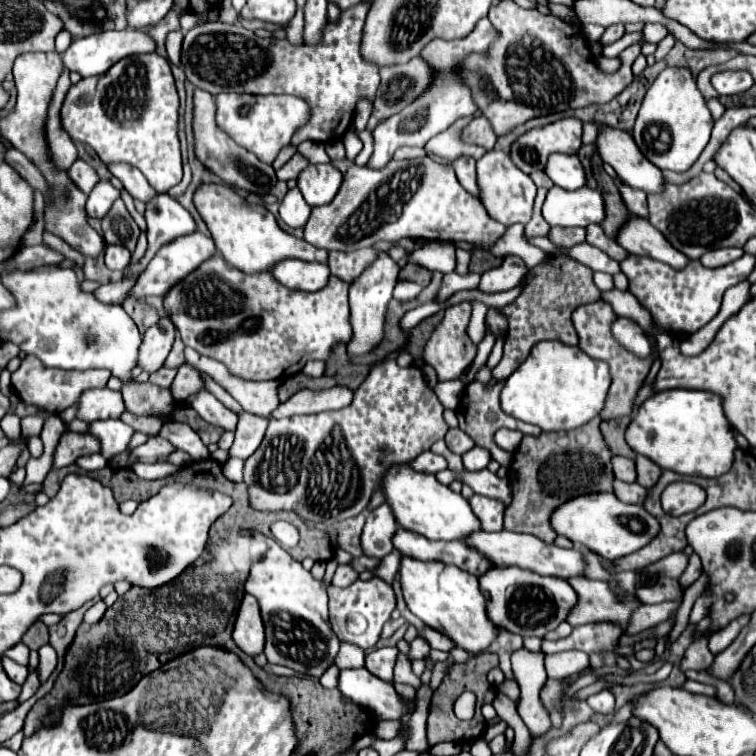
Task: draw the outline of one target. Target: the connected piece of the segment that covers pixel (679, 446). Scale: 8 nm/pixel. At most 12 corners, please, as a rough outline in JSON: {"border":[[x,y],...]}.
{"border":[[662,390],[628,446],[662,470],[716,478],[734,462],[720,396]]}

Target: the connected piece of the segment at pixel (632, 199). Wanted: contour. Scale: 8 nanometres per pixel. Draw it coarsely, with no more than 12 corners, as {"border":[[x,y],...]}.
{"border":[[616,178],[626,208],[642,218],[648,216],[646,194]]}

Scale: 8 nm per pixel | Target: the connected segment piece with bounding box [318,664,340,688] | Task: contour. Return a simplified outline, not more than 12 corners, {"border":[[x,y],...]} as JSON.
{"border":[[332,664],[318,680],[324,688],[338,684],[338,666]]}

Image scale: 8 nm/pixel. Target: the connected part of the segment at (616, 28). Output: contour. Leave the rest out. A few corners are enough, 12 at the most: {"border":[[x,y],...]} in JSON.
{"border":[[622,24],[606,28],[600,42],[612,44],[624,36]]}

